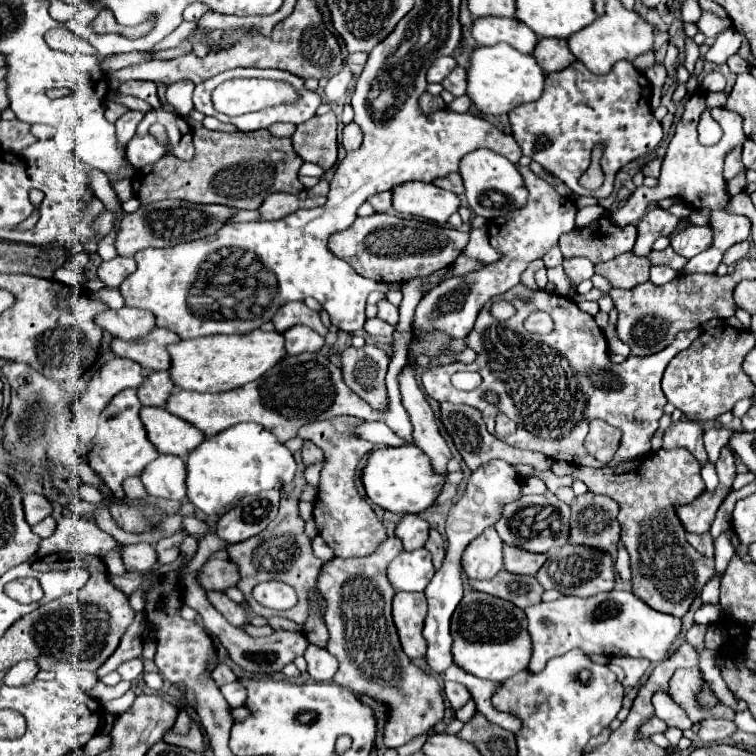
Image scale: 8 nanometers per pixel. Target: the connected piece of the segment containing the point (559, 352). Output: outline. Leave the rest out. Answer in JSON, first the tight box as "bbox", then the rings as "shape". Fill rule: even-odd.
{"bbox":[423,285,699,467],"shape":[[[517,285],[515,289],[493,297],[479,311],[477,323],[467,335],[469,347],[479,353],[477,361],[471,365],[431,367],[423,375],[423,385],[427,395],[439,403],[449,401],[477,407],[493,435],[497,413],[507,415],[517,423],[515,435],[505,437],[507,445],[541,451],[551,459],[561,459],[571,465],[603,467],[603,463],[591,457],[585,449],[589,421],[603,419],[623,431],[621,445],[609,461],[609,465],[617,465],[627,457],[643,457],[651,453],[651,437],[659,427],[663,405],[667,403],[661,391],[663,371],[679,351],[687,349],[699,337],[699,333],[699,329],[677,333],[675,341],[667,349],[647,357],[631,357],[623,365],[617,365],[609,359],[607,339],[593,315],[581,311],[577,303],[567,297],[557,297],[555,293],[545,291],[531,293],[527,287]],[[499,299],[507,299],[515,305],[517,315],[513,319],[497,321],[489,315],[491,303]],[[535,309],[553,317],[555,329],[549,335],[533,335],[523,329],[523,321]],[[455,371],[479,371],[483,383],[475,391],[459,391],[451,385],[451,375]],[[487,391],[499,393],[501,403],[497,407],[483,401]]]}

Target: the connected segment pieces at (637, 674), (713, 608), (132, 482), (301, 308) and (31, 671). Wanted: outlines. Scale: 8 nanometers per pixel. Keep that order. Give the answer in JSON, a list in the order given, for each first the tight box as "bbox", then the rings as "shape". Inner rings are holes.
[{"bbox":[611,657,651,687],"shape":[[[615,657],[611,659],[613,665],[619,665],[625,673],[623,680],[624,687],[635,687],[645,673],[651,669],[651,663],[645,658]]]},{"bbox":[695,605,721,625],"shape":[[[701,605],[699,611],[695,611],[695,623],[713,625],[721,619],[721,607],[719,605]]]},{"bbox":[125,477,149,501],"shape":[[[131,477],[125,483],[125,493],[127,493],[127,499],[131,499],[131,501],[145,501],[149,495],[139,477]]]},{"bbox":[273,301,327,335],"shape":[[[293,301],[293,303],[285,303],[273,317],[273,325],[277,333],[285,333],[289,327],[295,325],[307,325],[313,331],[317,331],[319,335],[327,335],[327,327],[321,323],[319,313],[311,311],[305,303]]]},{"bbox":[5,659,39,687],"shape":[[[31,659],[27,661],[19,661],[17,665],[13,665],[9,669],[9,673],[5,675],[5,685],[17,687],[17,685],[27,685],[35,681],[35,675],[39,673],[39,665]]]}]

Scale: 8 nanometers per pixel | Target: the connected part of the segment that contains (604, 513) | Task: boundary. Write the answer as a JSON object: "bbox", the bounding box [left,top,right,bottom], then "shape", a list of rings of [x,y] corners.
{"bbox":[567,491,619,557],"shape":[[[587,491],[581,497],[567,501],[571,507],[571,543],[595,545],[607,549],[611,557],[617,557],[619,543],[619,505],[607,495],[595,495]]]}

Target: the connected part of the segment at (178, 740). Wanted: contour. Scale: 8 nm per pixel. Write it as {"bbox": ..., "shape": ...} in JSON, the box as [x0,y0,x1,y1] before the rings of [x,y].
{"bbox":[165,723,205,753],"shape":[[[193,723],[193,727],[191,727],[191,731],[187,733],[187,735],[175,735],[171,729],[165,733],[165,741],[167,743],[175,743],[175,745],[179,745],[179,747],[187,747],[187,749],[191,749],[191,751],[195,751],[195,753],[203,753],[205,751],[205,743],[203,743],[203,735],[201,735],[201,729],[199,729],[199,725],[197,723]]]}

